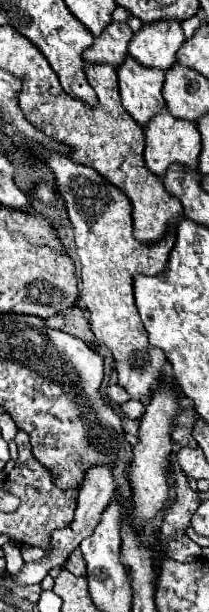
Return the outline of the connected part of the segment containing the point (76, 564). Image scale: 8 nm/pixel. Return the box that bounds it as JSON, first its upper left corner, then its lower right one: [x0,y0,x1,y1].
[64,550,86,576]

